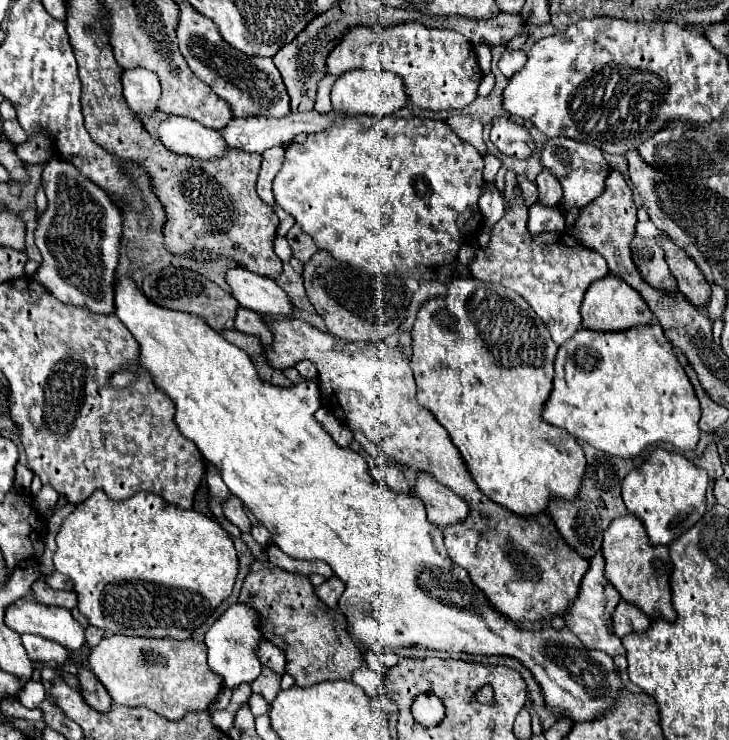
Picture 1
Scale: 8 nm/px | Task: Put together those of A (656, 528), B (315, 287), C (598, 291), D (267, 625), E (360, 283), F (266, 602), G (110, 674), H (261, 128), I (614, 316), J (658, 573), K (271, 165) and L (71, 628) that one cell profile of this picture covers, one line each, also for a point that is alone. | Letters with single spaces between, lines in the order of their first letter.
A
B E
C I
D F
G
H
J
K
L

